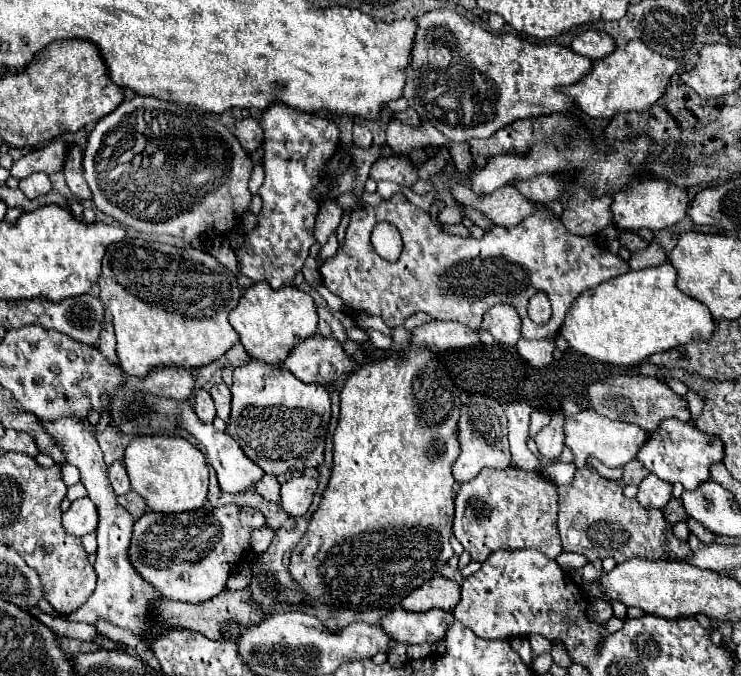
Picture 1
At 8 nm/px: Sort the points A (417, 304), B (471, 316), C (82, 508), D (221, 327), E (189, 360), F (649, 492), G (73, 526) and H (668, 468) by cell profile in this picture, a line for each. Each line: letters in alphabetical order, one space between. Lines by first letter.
A B
C G
D E
F
H

